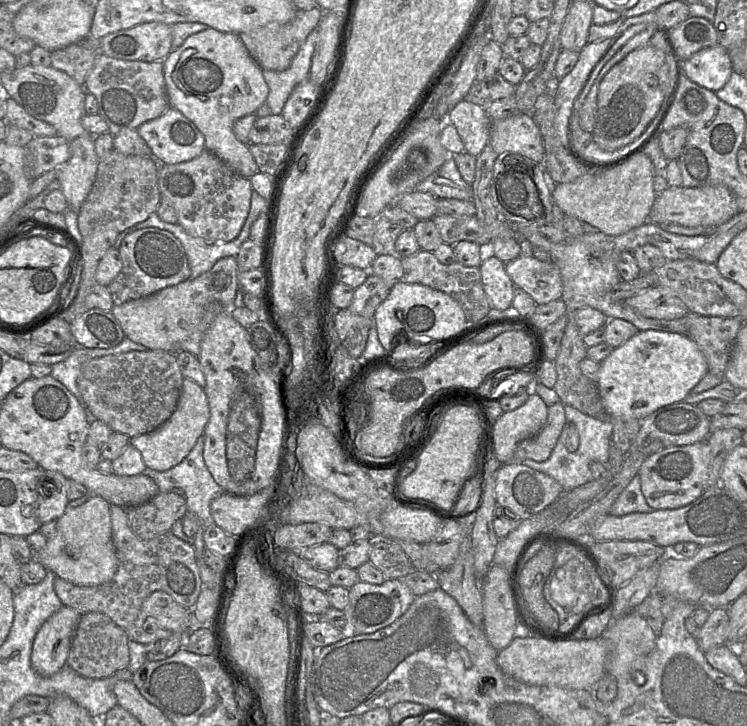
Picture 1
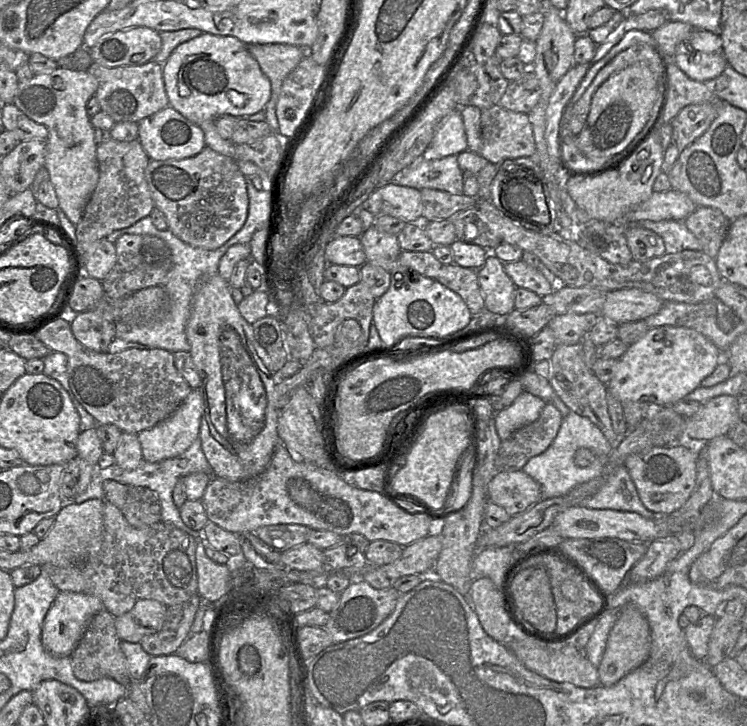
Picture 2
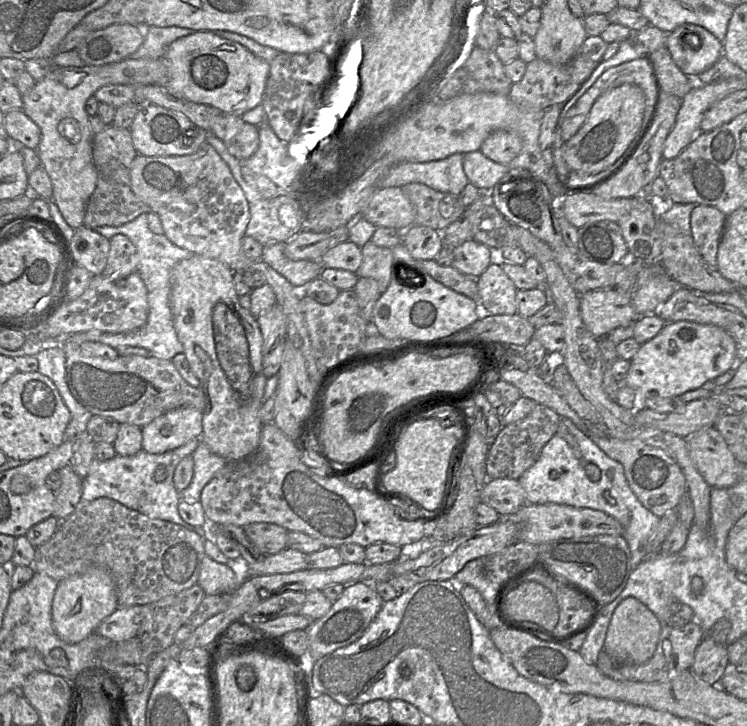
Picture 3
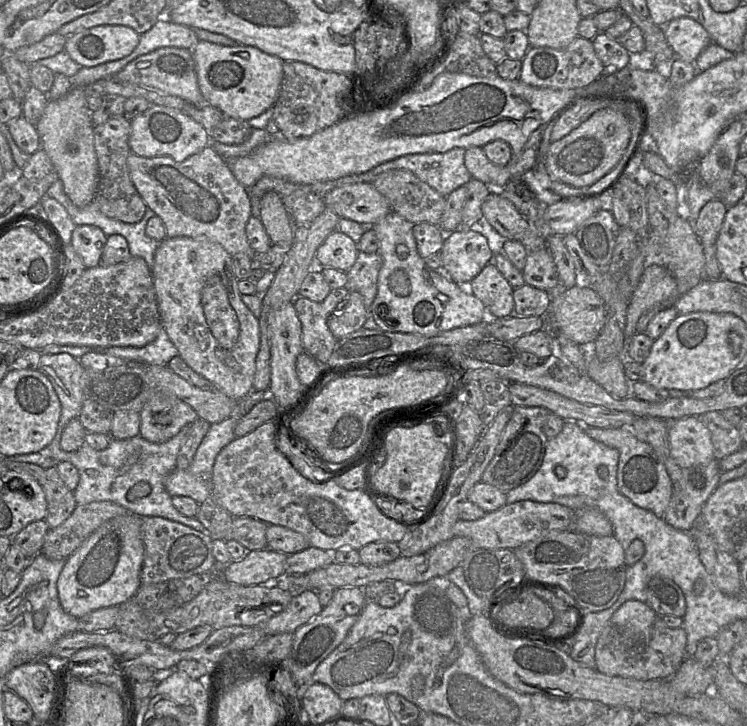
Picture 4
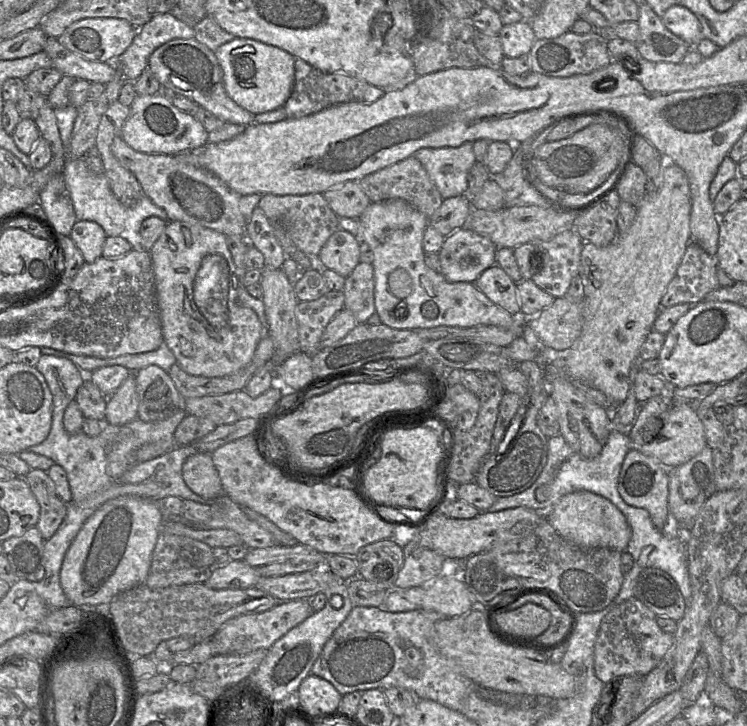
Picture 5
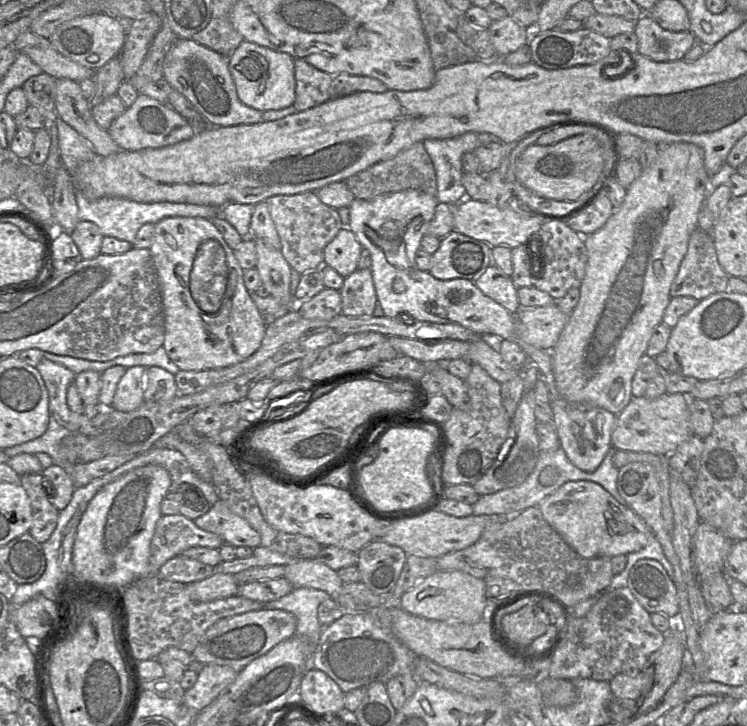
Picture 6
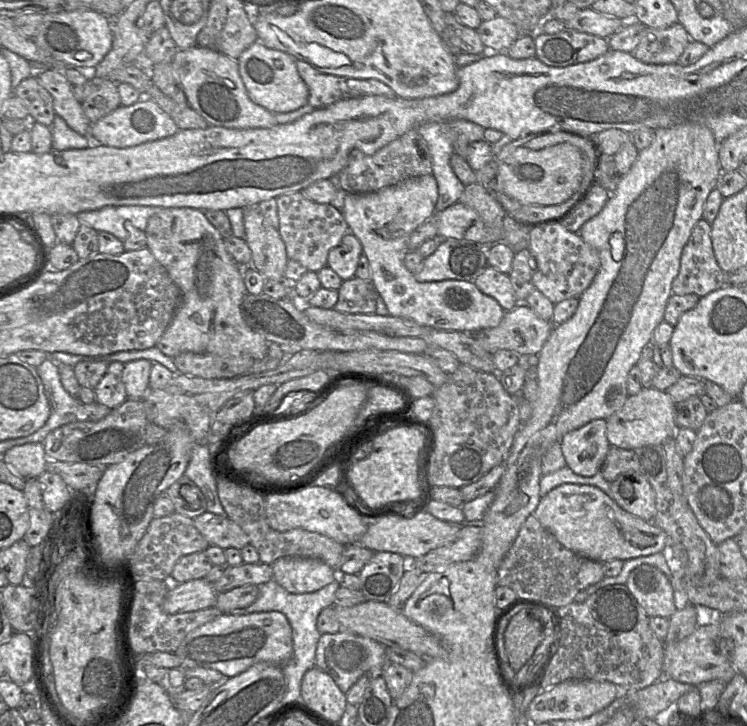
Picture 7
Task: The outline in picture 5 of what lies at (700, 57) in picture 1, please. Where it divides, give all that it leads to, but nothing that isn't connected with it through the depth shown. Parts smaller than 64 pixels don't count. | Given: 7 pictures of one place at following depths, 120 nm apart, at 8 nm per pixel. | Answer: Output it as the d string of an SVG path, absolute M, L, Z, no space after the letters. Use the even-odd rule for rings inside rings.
M680 5L671 6L661 17L664 26L684 40L690 48L702 38L702 30L696 16L686 7Z

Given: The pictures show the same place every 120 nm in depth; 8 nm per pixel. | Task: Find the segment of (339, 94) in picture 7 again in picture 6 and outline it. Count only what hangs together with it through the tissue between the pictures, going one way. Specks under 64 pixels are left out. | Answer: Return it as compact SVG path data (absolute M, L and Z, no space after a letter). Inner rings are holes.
M294 59L294 69L296 89L292 106L298 112L355 92L383 93L389 90L377 79L348 73L329 74L301 59Z

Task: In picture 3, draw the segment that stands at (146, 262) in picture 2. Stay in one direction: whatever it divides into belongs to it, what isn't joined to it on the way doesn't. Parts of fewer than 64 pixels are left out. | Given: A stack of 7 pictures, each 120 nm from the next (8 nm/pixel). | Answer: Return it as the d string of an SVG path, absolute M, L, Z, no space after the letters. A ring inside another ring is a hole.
M117 234L110 239L110 251L102 275L114 282L125 279L138 271L139 263L140 255L135 245L127 236Z

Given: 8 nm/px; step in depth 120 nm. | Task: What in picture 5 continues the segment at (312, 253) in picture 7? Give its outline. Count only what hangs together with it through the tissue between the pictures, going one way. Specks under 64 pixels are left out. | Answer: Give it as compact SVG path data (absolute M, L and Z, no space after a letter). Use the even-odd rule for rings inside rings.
M322 193L262 194L257 207L271 222L280 223L298 249L308 256L318 256L329 237L339 229L339 217L329 207Z

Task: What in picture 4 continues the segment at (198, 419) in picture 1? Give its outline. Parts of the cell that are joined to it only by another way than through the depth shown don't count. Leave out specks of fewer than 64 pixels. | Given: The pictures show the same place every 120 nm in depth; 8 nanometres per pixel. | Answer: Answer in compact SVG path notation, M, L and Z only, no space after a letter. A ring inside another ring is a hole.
M160 390L153 394L139 414L140 435L155 443L167 441L198 418L189 404L169 390Z

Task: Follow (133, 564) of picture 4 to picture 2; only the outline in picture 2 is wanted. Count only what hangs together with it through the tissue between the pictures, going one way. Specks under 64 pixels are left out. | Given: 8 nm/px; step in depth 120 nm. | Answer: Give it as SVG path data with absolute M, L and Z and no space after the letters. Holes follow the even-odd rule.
M59 592L43 622L41 641L44 648L54 656L71 656L91 619L103 609L101 600L96 596L76 592Z

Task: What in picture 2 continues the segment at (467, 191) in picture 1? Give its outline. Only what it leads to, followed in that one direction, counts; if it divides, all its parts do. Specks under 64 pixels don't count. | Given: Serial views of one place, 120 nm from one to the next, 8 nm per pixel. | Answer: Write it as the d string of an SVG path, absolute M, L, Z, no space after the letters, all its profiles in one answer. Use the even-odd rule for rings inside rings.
M427 149L422 157L398 172L390 182L418 190L429 188L458 195L463 194L462 173L457 156L431 157Z

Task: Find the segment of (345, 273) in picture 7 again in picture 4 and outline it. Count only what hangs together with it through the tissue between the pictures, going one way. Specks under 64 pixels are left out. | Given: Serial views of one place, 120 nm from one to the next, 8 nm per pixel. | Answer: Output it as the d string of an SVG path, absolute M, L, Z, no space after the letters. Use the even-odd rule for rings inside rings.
M335 230L318 247L315 257L325 267L346 272L354 265L359 249L346 234Z

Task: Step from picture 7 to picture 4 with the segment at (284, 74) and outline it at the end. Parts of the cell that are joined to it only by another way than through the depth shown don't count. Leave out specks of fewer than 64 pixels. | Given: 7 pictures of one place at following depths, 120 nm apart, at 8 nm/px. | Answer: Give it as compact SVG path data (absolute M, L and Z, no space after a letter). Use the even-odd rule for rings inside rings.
M198 41L192 49L199 89L211 106L225 116L248 121L274 106L283 80L283 60L264 53L253 46L224 46L208 41Z

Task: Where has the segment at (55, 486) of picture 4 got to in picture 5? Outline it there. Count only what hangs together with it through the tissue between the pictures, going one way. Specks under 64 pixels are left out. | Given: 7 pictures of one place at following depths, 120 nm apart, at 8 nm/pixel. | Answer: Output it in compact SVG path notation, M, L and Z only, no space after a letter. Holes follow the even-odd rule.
M31 468L24 478L40 505L36 527L43 539L48 540L65 519L67 504L58 497L55 484L47 471Z

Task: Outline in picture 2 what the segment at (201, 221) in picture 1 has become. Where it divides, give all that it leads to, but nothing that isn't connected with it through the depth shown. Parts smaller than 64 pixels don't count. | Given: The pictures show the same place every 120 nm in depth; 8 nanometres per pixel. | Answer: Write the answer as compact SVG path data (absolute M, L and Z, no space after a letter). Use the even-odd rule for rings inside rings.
M205 147L193 157L180 160L150 160L145 169L154 207L158 208L167 220L168 230L183 242L198 248L215 250L224 245L244 225L249 207L247 177L238 168L235 159Z

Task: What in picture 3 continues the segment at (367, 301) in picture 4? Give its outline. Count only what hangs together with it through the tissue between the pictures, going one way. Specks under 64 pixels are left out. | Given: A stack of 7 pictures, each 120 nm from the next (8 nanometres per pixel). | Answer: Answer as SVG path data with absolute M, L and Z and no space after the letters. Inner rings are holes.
M368 241L360 248L362 262L355 273L358 278L369 277L375 279L381 295L390 283L393 262L392 249L377 246L372 241Z

